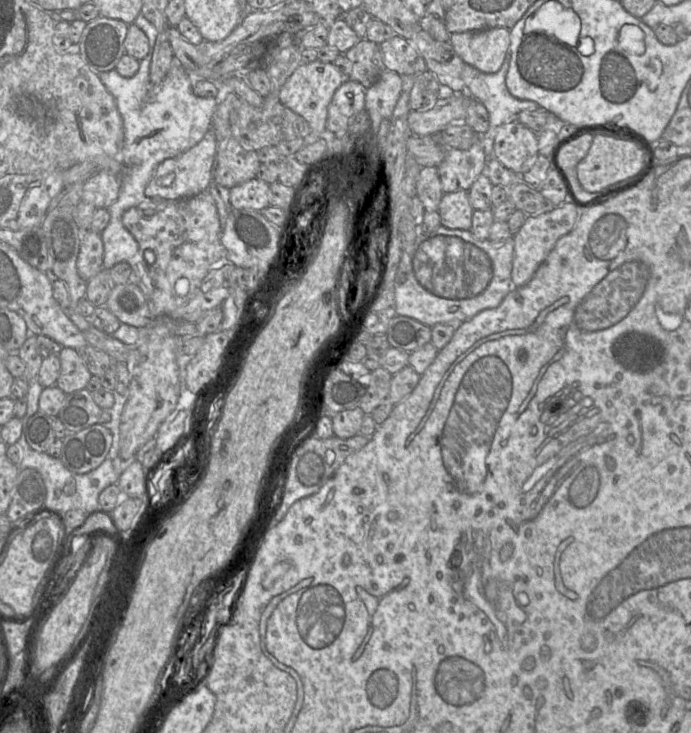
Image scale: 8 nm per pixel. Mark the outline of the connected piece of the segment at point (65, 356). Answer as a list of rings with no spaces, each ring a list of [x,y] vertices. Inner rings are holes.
[[[62,347],[58,357],[61,367],[55,385],[65,394],[85,389],[92,374],[78,351],[73,348]]]

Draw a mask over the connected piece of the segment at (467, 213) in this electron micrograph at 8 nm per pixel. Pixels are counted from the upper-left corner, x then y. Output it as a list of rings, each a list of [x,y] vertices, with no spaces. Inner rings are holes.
[[[466,190],[444,193],[438,207],[441,225],[449,229],[470,230],[473,212]]]

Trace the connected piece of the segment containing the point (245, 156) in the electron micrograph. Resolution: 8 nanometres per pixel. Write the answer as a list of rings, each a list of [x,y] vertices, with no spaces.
[[[234,138],[224,139],[218,143],[213,179],[230,190],[254,179],[260,165],[256,151],[243,148]]]

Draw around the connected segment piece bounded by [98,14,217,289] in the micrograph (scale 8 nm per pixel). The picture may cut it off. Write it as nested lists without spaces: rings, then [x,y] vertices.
[[[141,14],[137,16],[133,24],[139,27],[149,40],[149,53],[140,60],[137,73],[131,78],[122,77],[115,69],[98,73],[100,80],[114,97],[124,125],[122,147],[115,158],[116,161],[123,164],[122,185],[117,200],[107,208],[110,220],[100,236],[104,246],[103,269],[109,270],[120,262],[126,262],[133,270],[132,281],[138,286],[138,282],[141,282],[141,286],[145,286],[146,289],[153,289],[154,280],[150,279],[146,271],[146,264],[140,254],[138,242],[124,227],[122,216],[132,207],[148,209],[161,201],[168,201],[146,196],[146,187],[163,161],[179,156],[192,148],[211,129],[217,100],[213,97],[198,97],[193,93],[195,79],[175,59],[174,53],[171,68],[165,79],[158,88],[153,88],[150,84],[149,72],[158,31]]]

